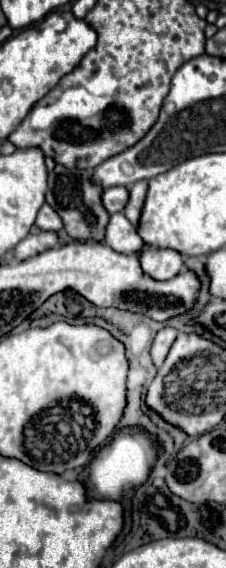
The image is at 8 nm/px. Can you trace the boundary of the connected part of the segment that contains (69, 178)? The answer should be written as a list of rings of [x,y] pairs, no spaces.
[[[57,165],[49,173],[49,189],[47,189],[47,203],[59,213],[65,231],[75,241],[101,241],[105,239],[105,227],[109,223],[109,213],[101,203],[103,187],[93,183],[93,173],[89,169],[67,169]]]

